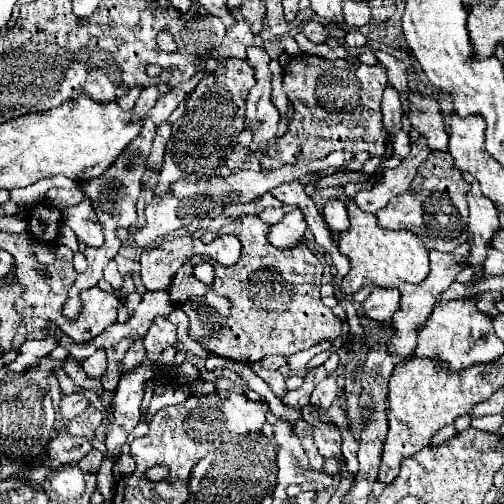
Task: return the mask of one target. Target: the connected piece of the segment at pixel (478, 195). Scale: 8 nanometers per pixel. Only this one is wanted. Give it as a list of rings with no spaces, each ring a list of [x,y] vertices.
[[[463,173],[463,179],[471,183],[471,191],[467,195],[469,201],[469,255],[467,261],[471,267],[483,265],[487,259],[487,249],[491,239],[499,231],[499,219],[495,205],[481,193],[479,183],[471,179],[471,175]]]

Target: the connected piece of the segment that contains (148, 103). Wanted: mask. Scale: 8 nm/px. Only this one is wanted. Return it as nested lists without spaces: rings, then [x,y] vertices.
[[[167,85],[143,89],[141,95],[139,95],[139,99],[137,99],[137,103],[135,103],[135,107],[133,107],[131,121],[135,123],[143,119],[143,115],[147,113],[147,109],[151,109],[151,107],[155,105],[155,101],[157,101],[163,93],[167,93],[167,91],[169,91]]]

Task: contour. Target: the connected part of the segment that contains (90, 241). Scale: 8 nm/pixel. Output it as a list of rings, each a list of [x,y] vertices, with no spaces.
[[[87,199],[75,207],[63,209],[63,223],[69,225],[77,239],[87,247],[101,247],[105,243],[103,227],[97,221],[97,215],[91,203],[87,203]]]

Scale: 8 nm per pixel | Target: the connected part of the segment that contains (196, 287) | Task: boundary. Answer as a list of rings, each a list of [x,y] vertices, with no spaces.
[[[191,259],[191,263],[185,263],[177,271],[177,275],[175,275],[175,279],[173,279],[171,287],[169,287],[171,299],[173,299],[173,303],[177,307],[179,307],[179,303],[183,299],[189,299],[189,297],[195,297],[195,295],[203,295],[205,293],[205,285],[201,285],[201,281],[197,281],[195,275],[193,275],[195,261],[199,261],[199,259]]]

